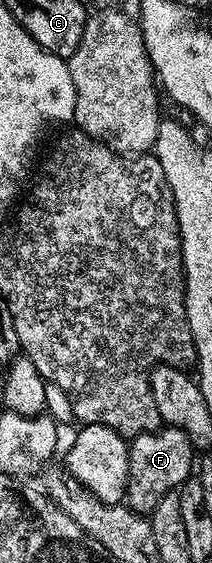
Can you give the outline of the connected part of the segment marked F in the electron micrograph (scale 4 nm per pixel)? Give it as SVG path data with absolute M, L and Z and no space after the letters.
M163 425L158 431L142 431L129 443L126 506L132 511L149 513L165 493L176 490L180 483L192 478L196 463L196 448L192 447L189 437L181 429Z

